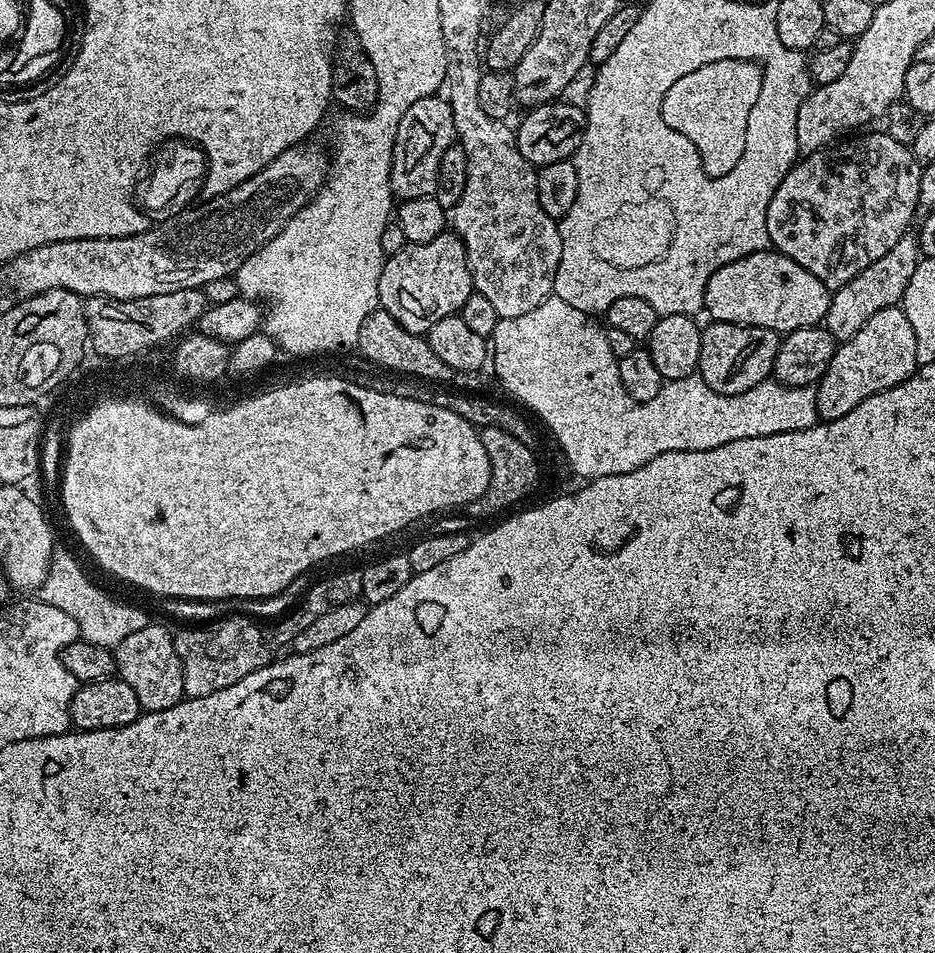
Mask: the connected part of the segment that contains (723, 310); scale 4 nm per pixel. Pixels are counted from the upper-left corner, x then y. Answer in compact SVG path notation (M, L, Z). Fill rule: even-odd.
M769 250L738 258L722 266L722 270L714 270L710 282L706 282L703 311L709 312L713 321L762 326L787 334L817 327L828 312L829 299L830 289L810 270L798 266L789 256Z

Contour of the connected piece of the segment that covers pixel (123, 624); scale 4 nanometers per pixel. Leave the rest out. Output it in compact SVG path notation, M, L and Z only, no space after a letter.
M68 554L53 555L47 578L40 587L40 598L74 618L78 623L81 639L103 648L115 649L127 635L142 630L150 622L150 616L142 609L124 604L96 586Z

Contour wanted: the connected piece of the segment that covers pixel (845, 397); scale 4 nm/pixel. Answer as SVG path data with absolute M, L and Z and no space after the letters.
M903 307L878 310L878 314L874 314L874 318L870 318L870 322L854 334L854 338L843 341L837 347L834 358L830 358L830 366L826 366L816 381L817 417L821 421L842 418L842 414L850 414L858 402L906 382L906 378L916 373L917 354L914 326L910 326L910 318L906 318Z

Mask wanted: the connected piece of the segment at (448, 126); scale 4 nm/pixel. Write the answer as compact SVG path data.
M440 94L418 98L418 102L414 102L414 106L410 106L406 114L402 114L402 122L398 122L388 183L392 187L393 197L409 200L435 196L438 186L438 166L442 162L442 154L446 154L449 146L457 143L457 140L454 114L447 99Z

